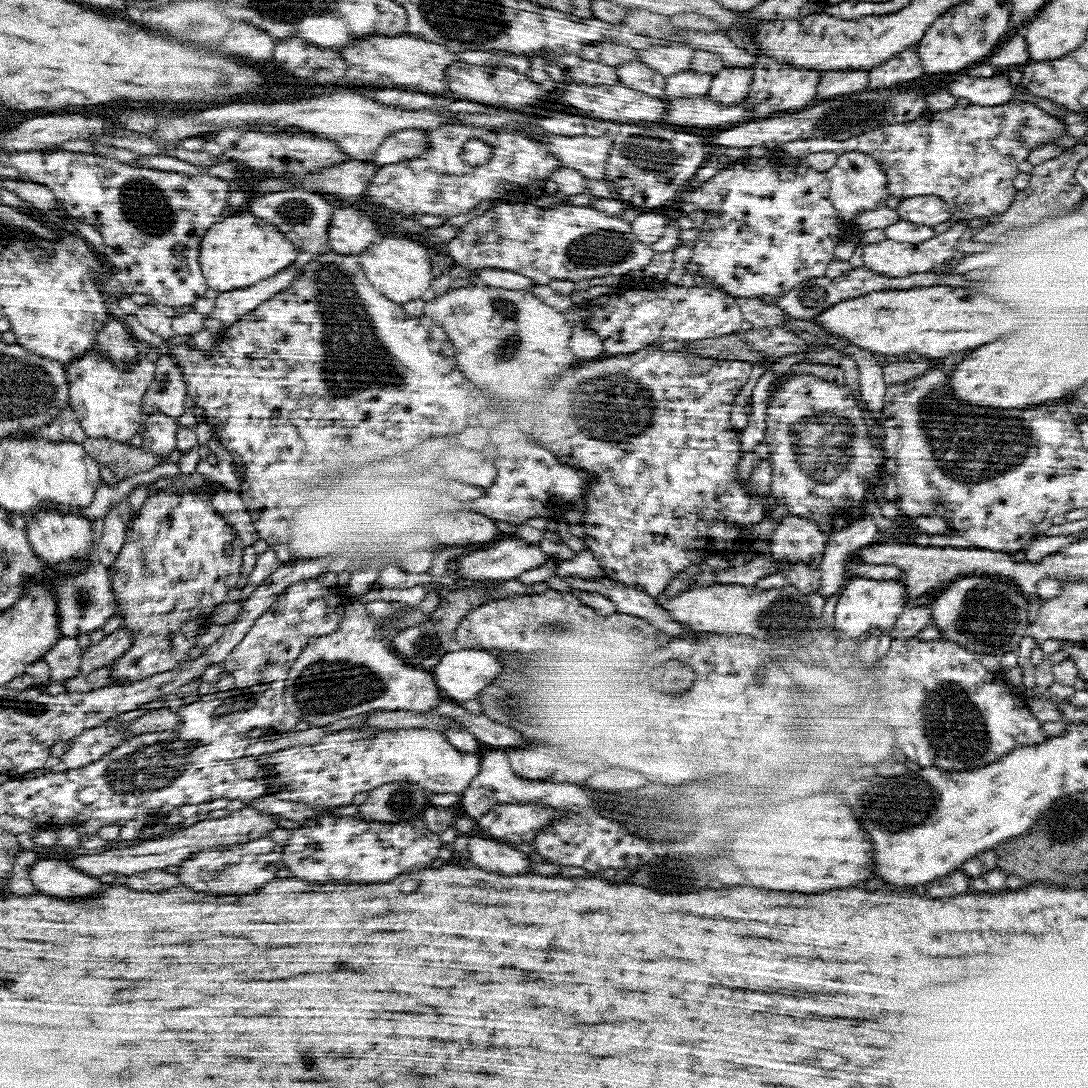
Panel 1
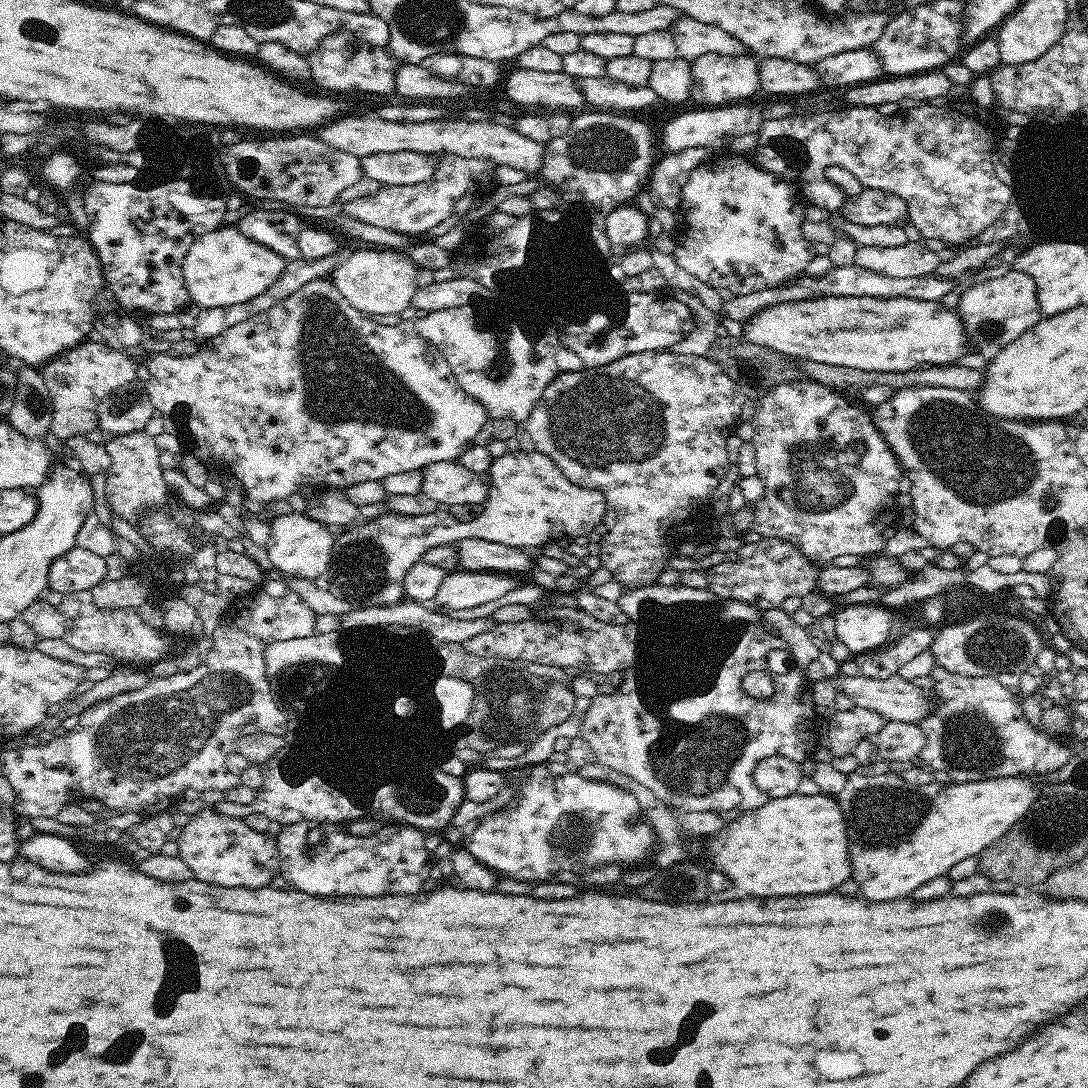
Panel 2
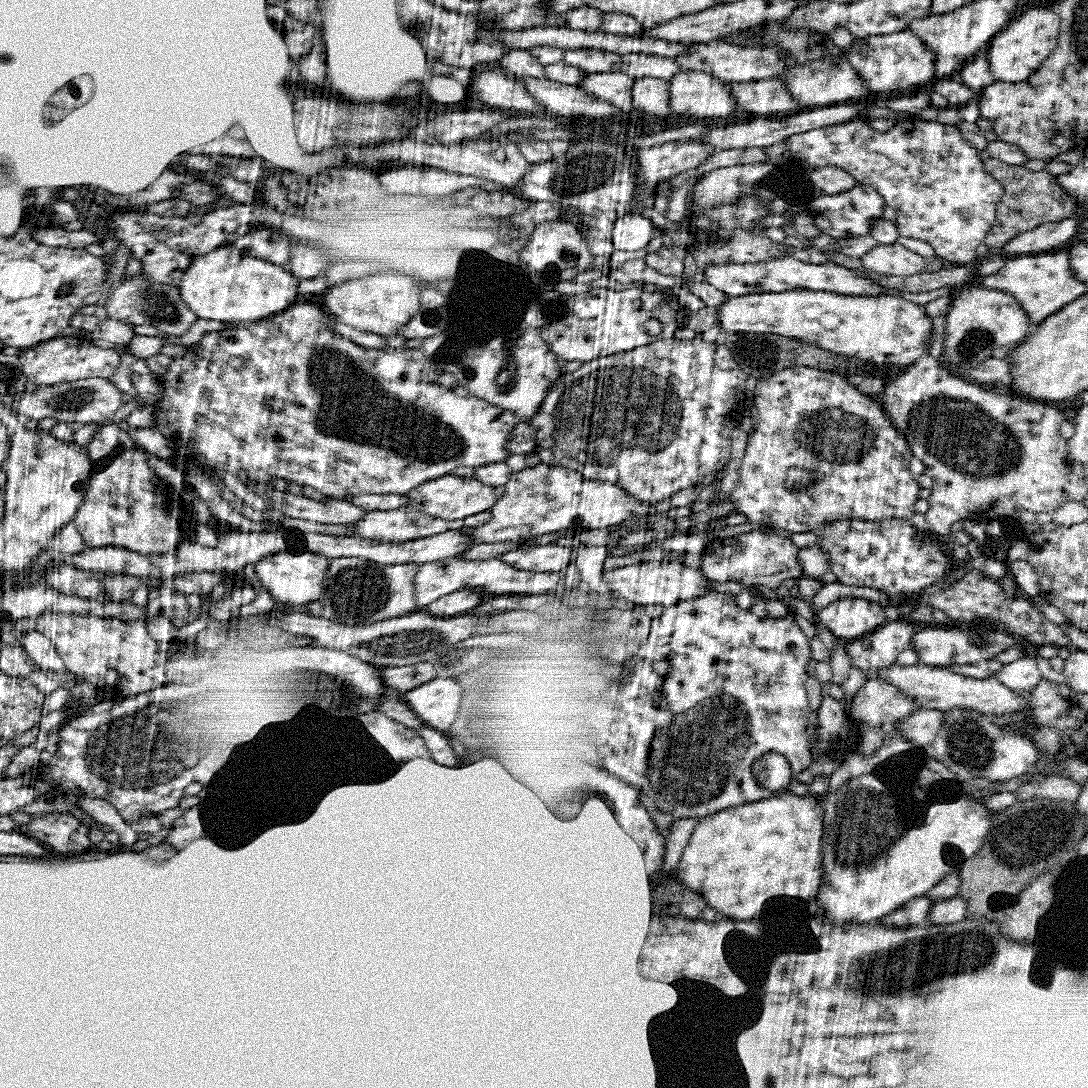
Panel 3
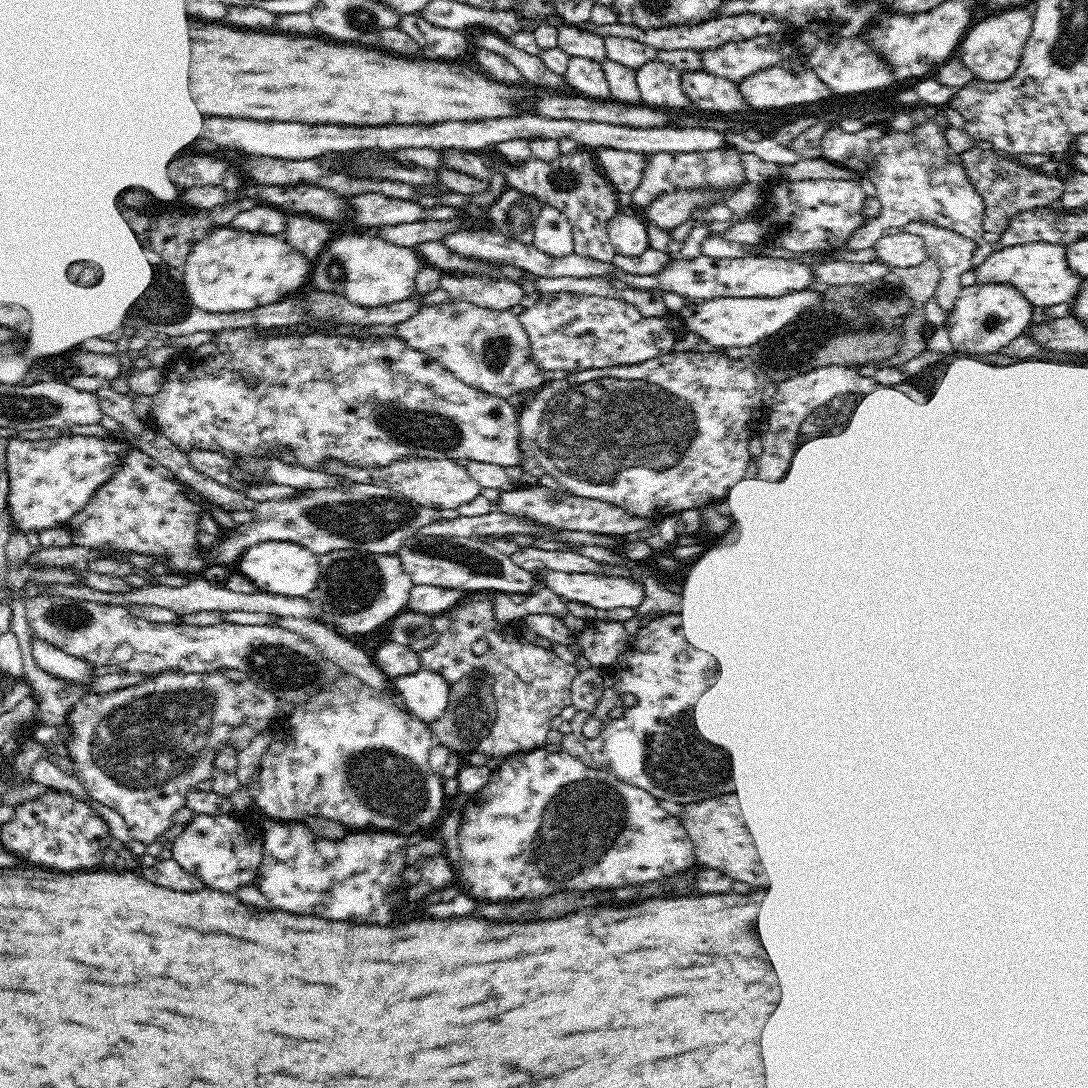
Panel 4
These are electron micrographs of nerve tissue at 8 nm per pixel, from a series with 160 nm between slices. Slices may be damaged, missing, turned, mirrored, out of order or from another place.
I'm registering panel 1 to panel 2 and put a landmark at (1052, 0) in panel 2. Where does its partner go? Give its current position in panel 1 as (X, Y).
(1069, 6)

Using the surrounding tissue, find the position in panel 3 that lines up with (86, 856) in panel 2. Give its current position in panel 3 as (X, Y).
(76, 854)

